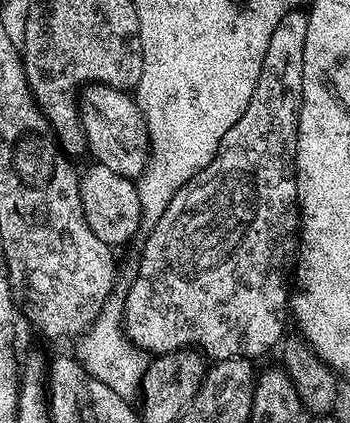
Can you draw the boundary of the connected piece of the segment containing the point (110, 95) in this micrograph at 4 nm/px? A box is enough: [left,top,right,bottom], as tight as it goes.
[78,84,150,178]

